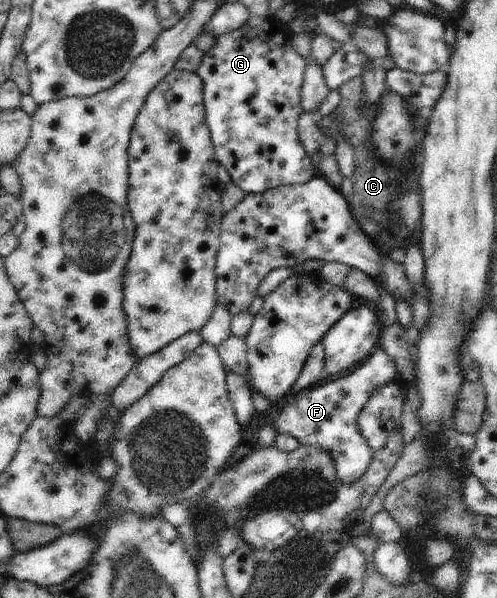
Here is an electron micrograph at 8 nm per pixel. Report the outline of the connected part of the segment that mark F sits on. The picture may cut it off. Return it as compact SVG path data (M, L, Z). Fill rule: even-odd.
M382 347L375 348L349 374L340 379L324 379L320 385L298 393L292 403L282 409L274 424L278 434L289 433L296 437L300 444L316 444L329 451L335 461L339 480L348 485L358 481L372 461L370 446L359 432L356 423L360 410L378 388L398 378L394 359Z

